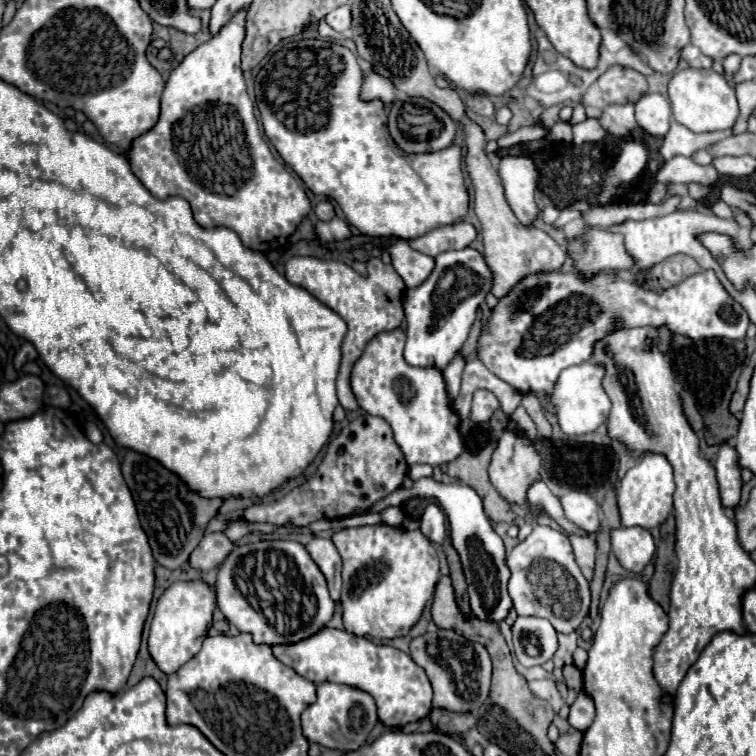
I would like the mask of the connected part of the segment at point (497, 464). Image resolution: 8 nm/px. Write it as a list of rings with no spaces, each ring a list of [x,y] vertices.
[[[508,415],[508,427],[498,439],[498,447],[492,455],[490,467],[490,481],[498,489],[498,493],[508,501],[508,503],[524,503],[526,501],[526,489],[532,481],[540,479],[540,453],[536,447],[526,439],[522,433],[518,433],[518,423]]]

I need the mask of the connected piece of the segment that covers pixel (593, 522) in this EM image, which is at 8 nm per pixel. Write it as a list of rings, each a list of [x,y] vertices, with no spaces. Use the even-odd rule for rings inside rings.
[[[568,491],[560,497],[564,515],[568,521],[588,533],[596,533],[600,527],[600,505],[584,491]]]

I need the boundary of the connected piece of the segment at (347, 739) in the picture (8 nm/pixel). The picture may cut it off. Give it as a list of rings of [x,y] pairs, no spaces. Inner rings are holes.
[[[320,683],[316,703],[302,713],[302,731],[304,731],[304,737],[312,743],[348,753],[348,751],[360,749],[366,743],[376,721],[378,721],[376,703],[368,693],[350,685]]]

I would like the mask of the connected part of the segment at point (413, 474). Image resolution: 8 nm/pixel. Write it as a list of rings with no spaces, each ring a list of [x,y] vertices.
[[[410,465],[408,467],[408,477],[412,481],[418,481],[422,477],[430,477],[432,475],[432,467],[430,465]]]

